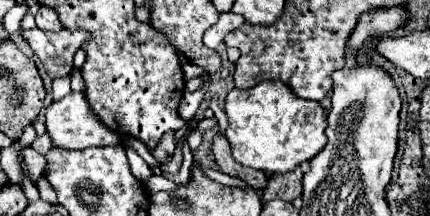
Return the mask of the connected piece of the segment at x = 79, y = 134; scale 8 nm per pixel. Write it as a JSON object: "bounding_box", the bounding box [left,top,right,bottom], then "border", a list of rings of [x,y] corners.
{"bounding_box":[46,93,120,149],"border":[[[70,93],[58,101],[54,101],[46,109],[46,129],[52,137],[52,143],[56,147],[64,149],[86,149],[86,147],[104,147],[104,145],[116,145],[120,139],[116,133],[112,133],[102,121],[92,113],[92,107],[88,105],[84,93]]]}

